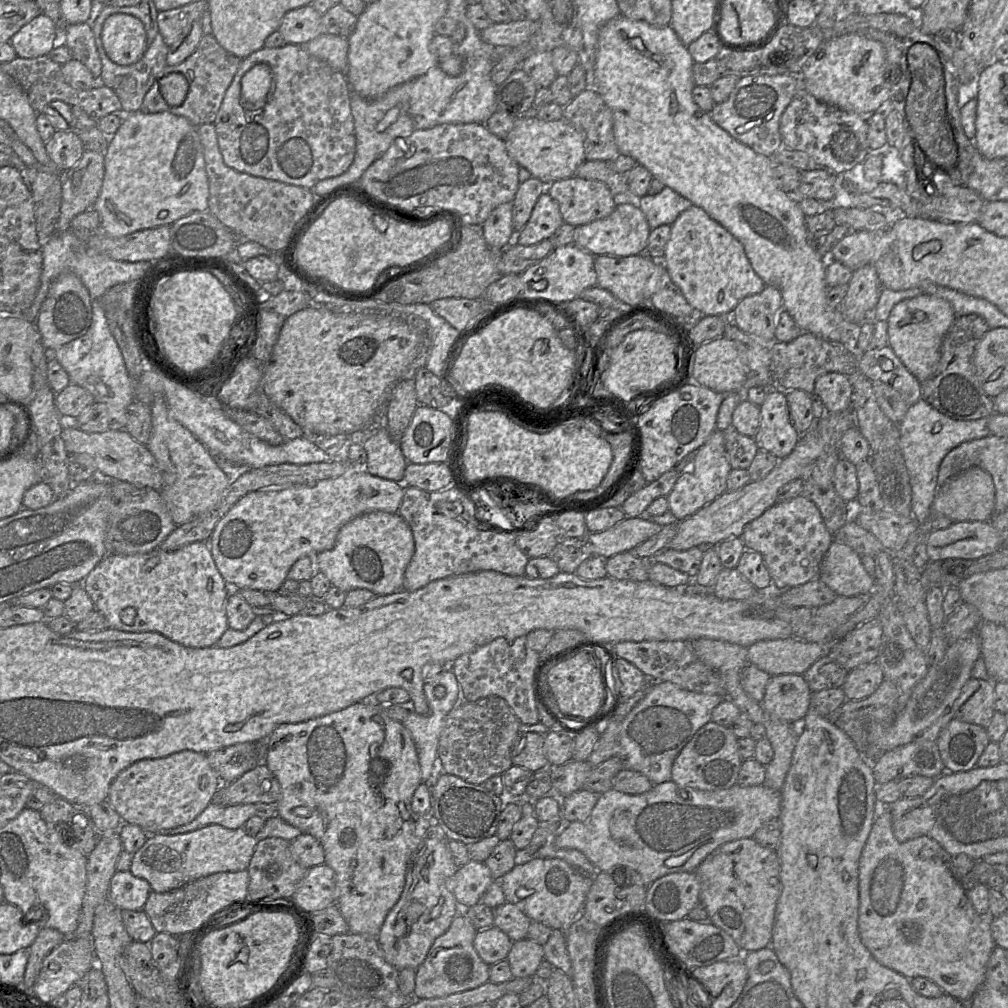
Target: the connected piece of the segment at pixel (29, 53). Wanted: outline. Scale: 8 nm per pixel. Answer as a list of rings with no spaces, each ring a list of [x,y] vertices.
[[[40,13],[22,26],[10,39],[16,55],[37,58],[47,55],[58,44],[58,29],[47,15]]]

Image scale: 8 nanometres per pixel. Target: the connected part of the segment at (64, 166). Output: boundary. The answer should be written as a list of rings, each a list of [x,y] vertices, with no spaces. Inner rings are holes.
[[[56,131],[45,143],[50,159],[61,172],[68,171],[79,162],[84,147],[76,132]]]

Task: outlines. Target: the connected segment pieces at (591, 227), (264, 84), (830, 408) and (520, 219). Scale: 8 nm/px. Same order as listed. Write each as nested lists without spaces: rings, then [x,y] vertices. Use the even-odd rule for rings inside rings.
[[[636,203],[616,205],[607,217],[592,221],[574,229],[574,244],[592,255],[633,256],[646,250],[651,228],[647,219]]]
[[[259,63],[247,71],[241,81],[241,97],[249,103],[249,111],[264,107],[272,86],[272,71],[269,65]]]
[[[827,373],[819,376],[814,385],[814,395],[823,402],[827,413],[841,413],[852,408],[853,387],[847,376]]]
[[[531,177],[519,184],[512,201],[512,223],[514,230],[520,231],[525,226],[539,196],[547,191],[547,186],[535,177]]]

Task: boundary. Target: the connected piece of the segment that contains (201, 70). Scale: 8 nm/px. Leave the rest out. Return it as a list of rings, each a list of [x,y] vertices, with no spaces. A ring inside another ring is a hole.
[[[203,34],[196,50],[188,58],[177,65],[166,65],[157,74],[156,80],[144,97],[140,111],[146,114],[168,111],[174,115],[185,117],[196,127],[214,123],[225,93],[241,64],[241,60],[241,58],[226,51],[212,34]],[[172,72],[183,74],[189,83],[185,101],[176,107],[171,107],[167,104],[161,95],[159,87],[159,80]]]

